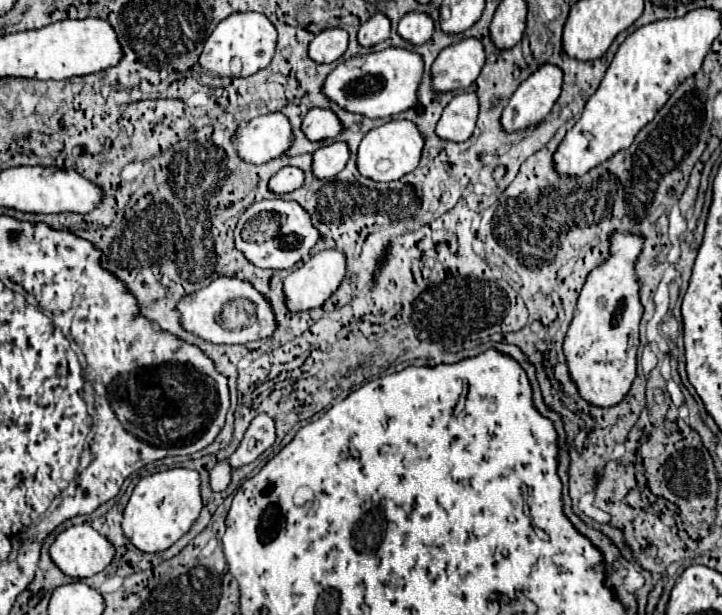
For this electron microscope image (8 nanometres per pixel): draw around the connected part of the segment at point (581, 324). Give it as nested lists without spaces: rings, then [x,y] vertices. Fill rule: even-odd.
[[[614,232],[612,254],[606,264],[590,272],[562,344],[570,380],[578,388],[578,394],[596,408],[608,408],[622,402],[636,378],[638,324],[642,318],[642,304],[638,298],[634,262],[640,254],[640,248],[640,236],[624,236]]]

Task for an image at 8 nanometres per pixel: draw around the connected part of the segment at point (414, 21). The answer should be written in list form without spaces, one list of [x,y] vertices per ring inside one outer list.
[[[408,12],[398,24],[398,34],[412,44],[428,42],[432,38],[432,32],[434,20],[426,12]]]

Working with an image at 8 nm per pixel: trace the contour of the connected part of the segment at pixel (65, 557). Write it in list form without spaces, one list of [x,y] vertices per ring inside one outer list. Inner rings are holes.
[[[80,524],[56,536],[50,556],[66,576],[88,578],[102,572],[114,560],[114,544],[90,524]]]

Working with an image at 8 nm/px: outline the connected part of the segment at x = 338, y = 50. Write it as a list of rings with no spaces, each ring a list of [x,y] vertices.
[[[330,28],[320,32],[308,48],[308,54],[318,64],[336,62],[348,48],[348,32],[342,28]]]

